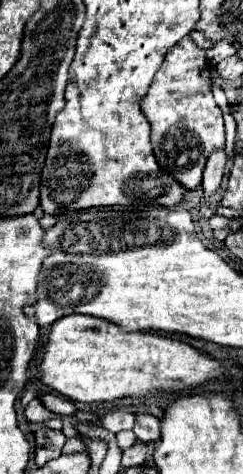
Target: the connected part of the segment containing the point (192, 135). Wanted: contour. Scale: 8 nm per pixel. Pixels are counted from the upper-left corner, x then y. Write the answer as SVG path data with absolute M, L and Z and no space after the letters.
M189 35L177 41L165 55L165 61L157 71L157 75L153 77L147 95L141 99L141 111L151 125L151 145L159 167L165 173L173 175L175 181L181 183L185 189L195 189L201 183L201 171L205 169L205 159L209 157L209 153L225 145L225 125L223 125L223 113L211 93L209 59L205 55L205 49L197 47Z

